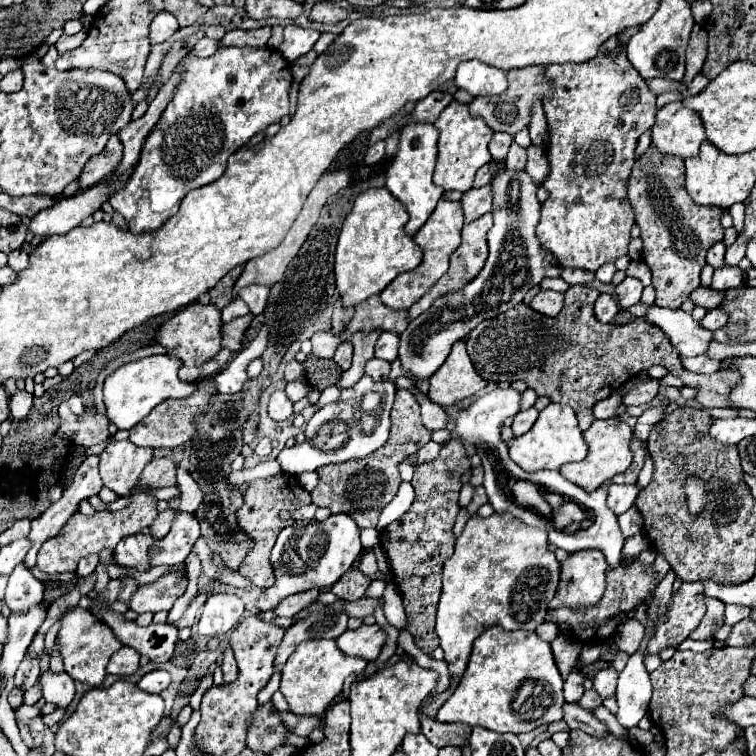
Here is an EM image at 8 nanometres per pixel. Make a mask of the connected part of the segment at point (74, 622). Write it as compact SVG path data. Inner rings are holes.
M75 606L61 616L61 628L57 632L57 646L65 664L65 672L73 676L73 680L85 682L89 686L101 686L105 680L105 668L109 664L109 658L113 652L117 652L123 644L117 642L113 630L105 626L99 618L95 618L89 610Z

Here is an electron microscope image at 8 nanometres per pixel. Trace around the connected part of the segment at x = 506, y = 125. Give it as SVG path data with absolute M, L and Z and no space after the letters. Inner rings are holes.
M529 66L529 68L519 68L519 70L509 70L507 74L509 78L509 88L499 94L499 96L485 96L485 98L475 98L469 108L473 116L481 116L485 120L485 124L489 128L493 128L495 132L507 132L507 134L517 134L523 128L529 126L531 120L531 108L533 102L543 102L543 98L553 94L553 84L551 80L545 76L545 68L541 66Z

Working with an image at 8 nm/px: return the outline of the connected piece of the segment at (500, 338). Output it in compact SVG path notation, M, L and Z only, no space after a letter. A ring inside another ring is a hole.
M569 286L569 290L565 292L565 306L561 310L561 314L557 314L555 318L537 314L533 308L519 304L513 310L507 310L505 314L493 318L493 320L485 320L481 322L465 340L467 344L467 354L477 370L477 374L487 380L487 382L515 382L515 380L525 380L529 388L533 388L539 396L547 396L551 398L551 402L557 404L567 404L575 410L575 416L579 420L579 428L587 430L591 426L593 412L591 408L595 406L595 402L607 398L609 394L613 394L615 390L619 390L627 380L635 378L641 372L647 372L649 366L653 364L661 364L665 366L673 376L683 378L683 382L687 386L693 386L699 390L697 394L697 402L703 408L731 408L729 402L729 394L735 388L735 384L741 380L739 372L715 372L715 374L691 374L683 368L683 364L679 361L679 353L670 343L667 334L661 332L661 328L657 328L651 322L645 322L643 318L637 318L633 322L629 322L627 326L609 326L609 324L601 324L595 314L593 314L593 300L589 300L589 294L599 294L597 290L589 288L589 286Z

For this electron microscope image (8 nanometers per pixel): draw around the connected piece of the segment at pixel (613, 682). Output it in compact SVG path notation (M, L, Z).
M615 668L599 670L595 674L593 688L597 690L597 694L601 694L601 698L613 698L615 696L615 688L617 688L617 672L615 672Z

